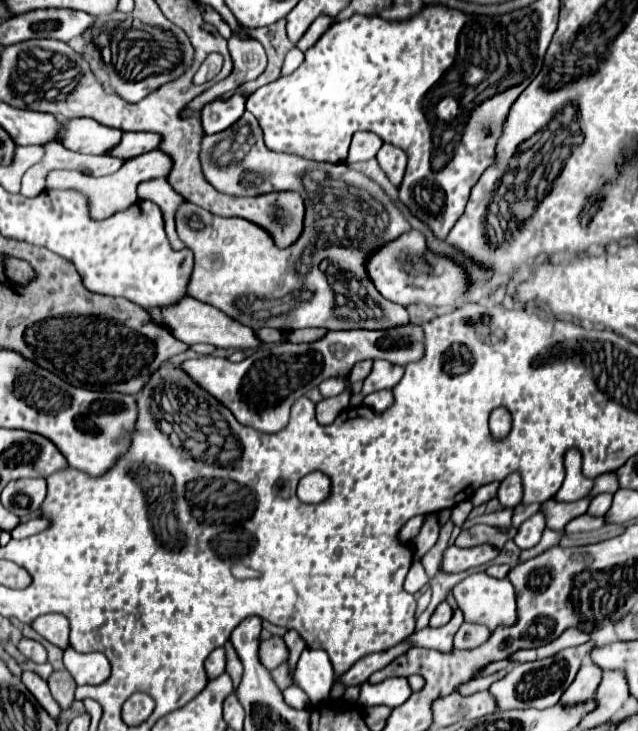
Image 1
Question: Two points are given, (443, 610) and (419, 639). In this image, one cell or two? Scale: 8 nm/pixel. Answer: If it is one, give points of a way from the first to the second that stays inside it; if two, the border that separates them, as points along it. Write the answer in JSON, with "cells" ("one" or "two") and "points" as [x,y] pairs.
{"cells":"two","points":[[430,625],[434,628],[445,626],[452,619],[453,611]]}

